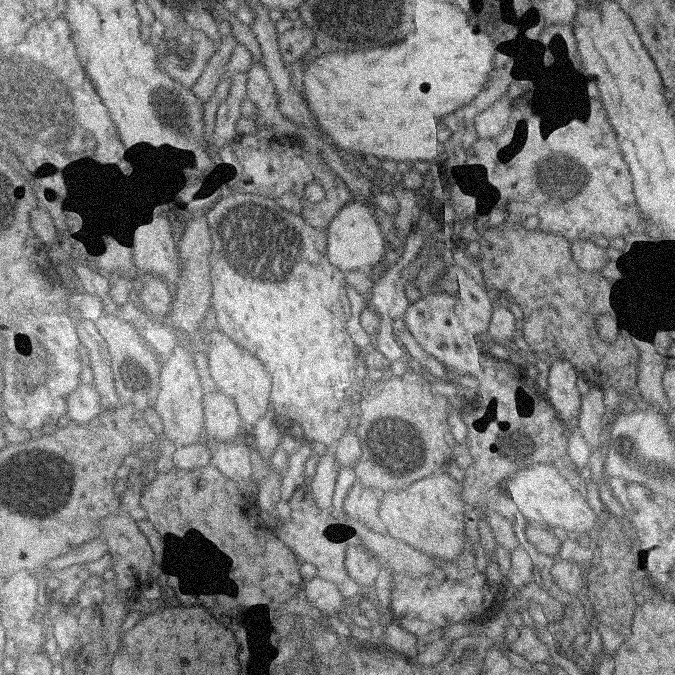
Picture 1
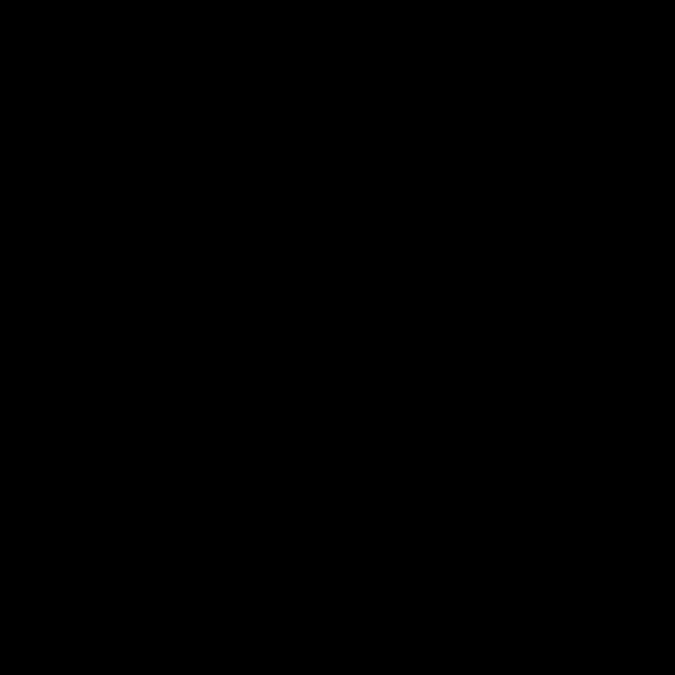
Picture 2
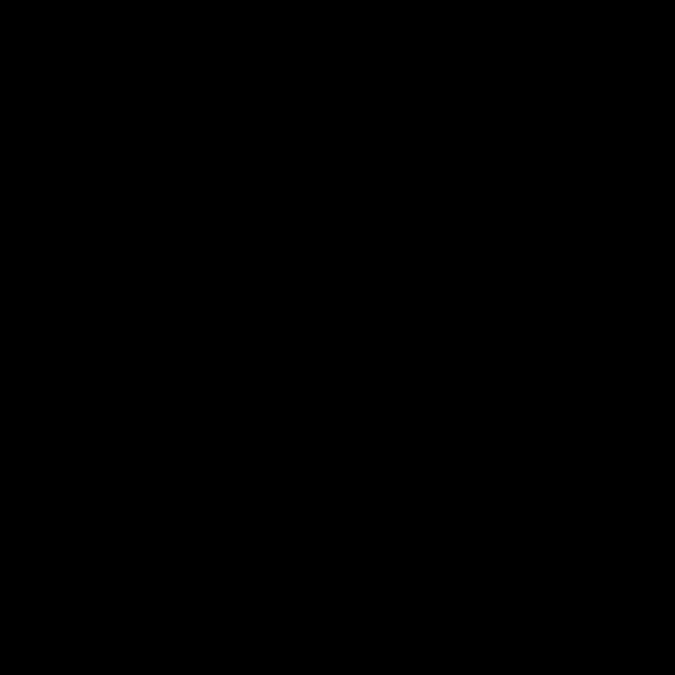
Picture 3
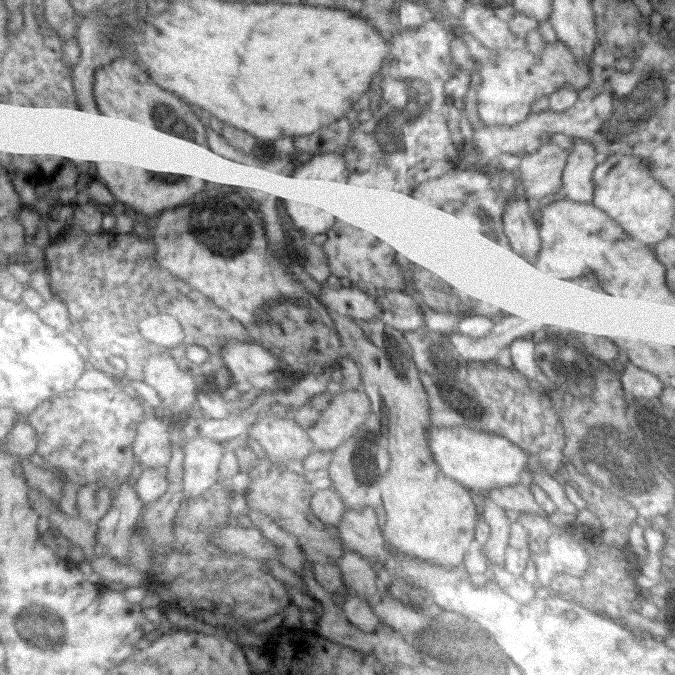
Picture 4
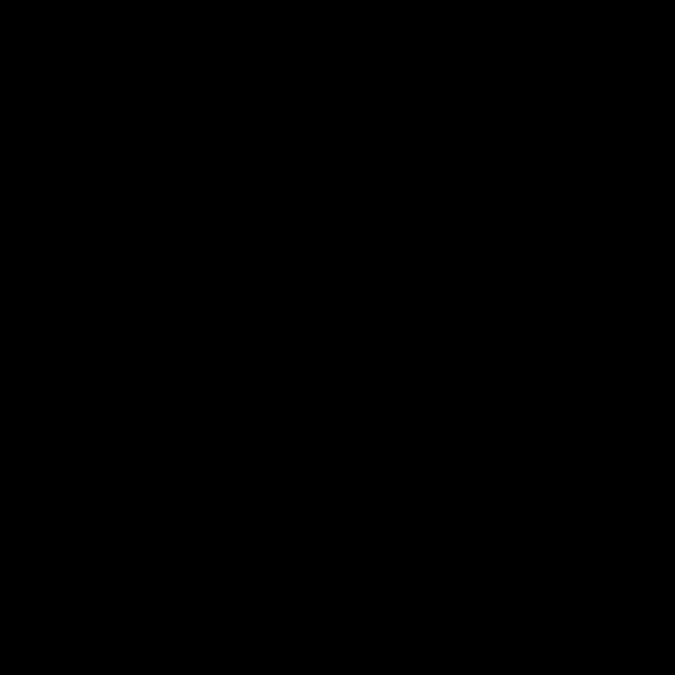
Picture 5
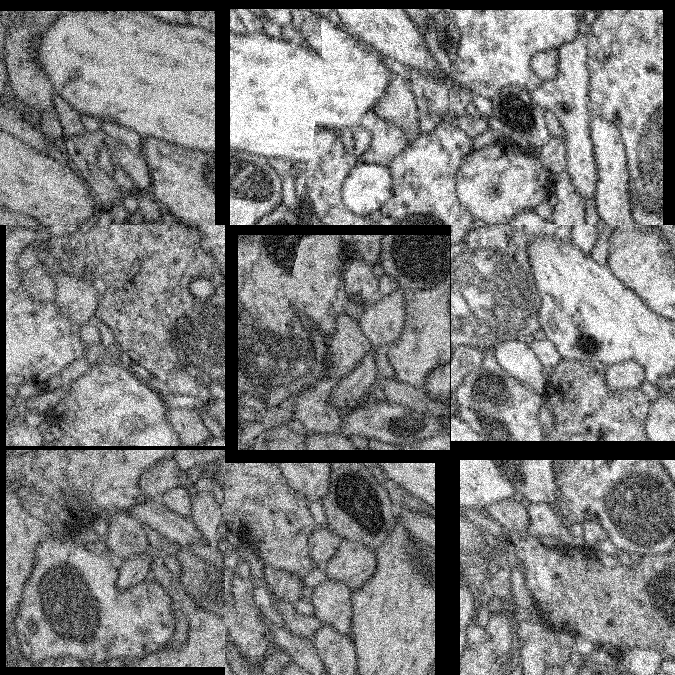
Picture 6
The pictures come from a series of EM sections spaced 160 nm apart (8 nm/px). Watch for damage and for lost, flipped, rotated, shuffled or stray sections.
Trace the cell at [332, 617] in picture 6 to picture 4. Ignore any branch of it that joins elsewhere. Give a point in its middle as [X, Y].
[360, 575]

